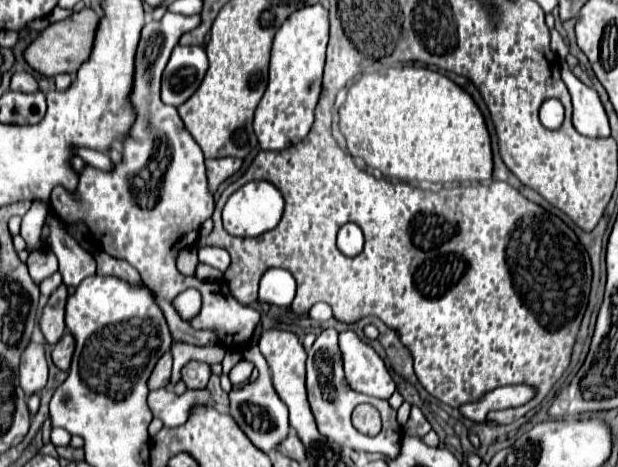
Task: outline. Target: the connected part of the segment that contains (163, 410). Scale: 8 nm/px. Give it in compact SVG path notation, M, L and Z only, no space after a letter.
M156 389L148 393L148 407L152 415L164 423L164 427L178 427L186 423L190 407L198 403L210 403L208 389L188 389L184 395L174 395L170 389Z

